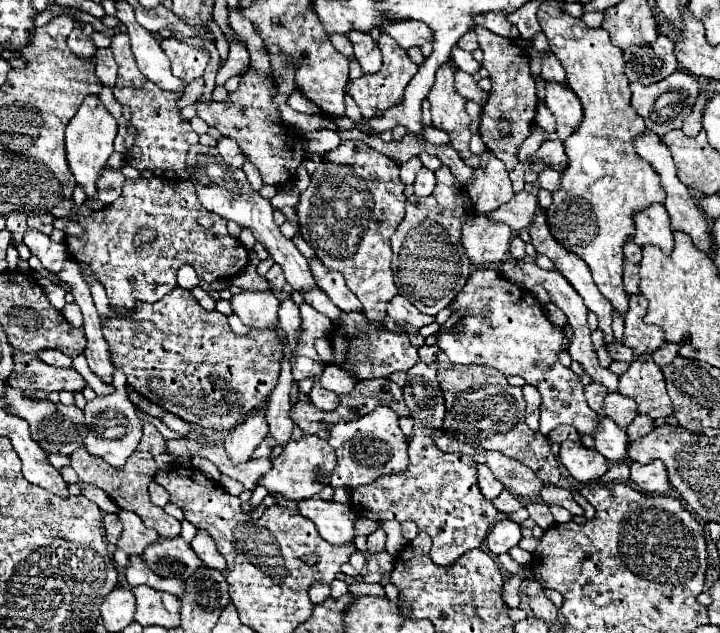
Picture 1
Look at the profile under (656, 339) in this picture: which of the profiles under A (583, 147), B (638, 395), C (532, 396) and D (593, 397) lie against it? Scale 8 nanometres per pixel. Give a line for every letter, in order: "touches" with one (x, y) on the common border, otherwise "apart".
A: touches (628, 306)
B: touches (642, 354)
C: apart
D: apart

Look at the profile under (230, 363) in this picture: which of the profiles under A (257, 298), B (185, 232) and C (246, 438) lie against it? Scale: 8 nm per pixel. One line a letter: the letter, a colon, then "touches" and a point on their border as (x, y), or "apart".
A: touches (262, 328)
B: touches (140, 301)
C: touches (239, 423)

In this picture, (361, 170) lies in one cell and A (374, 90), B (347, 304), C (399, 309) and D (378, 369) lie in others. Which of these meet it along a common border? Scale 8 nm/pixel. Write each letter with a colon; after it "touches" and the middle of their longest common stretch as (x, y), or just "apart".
A: apart
B: touches (344, 280)
C: touches (387, 303)
D: touches (369, 321)

